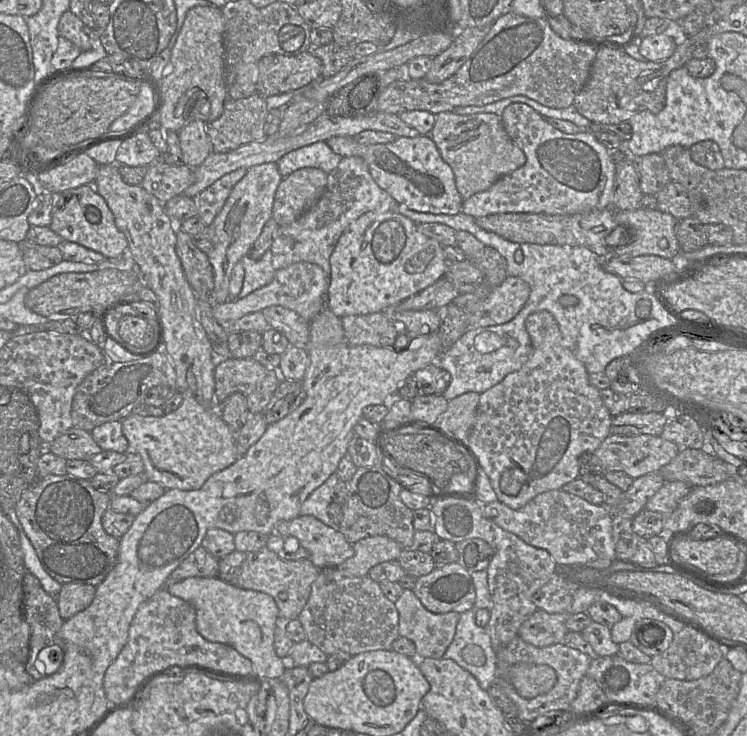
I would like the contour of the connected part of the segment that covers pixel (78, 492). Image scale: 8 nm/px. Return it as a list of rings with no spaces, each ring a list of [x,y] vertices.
[[[49,475],[46,477],[37,477],[33,484],[22,494],[20,500],[15,506],[15,511],[21,525],[31,541],[36,554],[44,570],[61,585],[68,583],[88,584],[97,587],[115,566],[118,558],[119,539],[107,534],[102,526],[102,516],[110,505],[110,493],[96,490],[90,481],[75,478],[70,475]]]

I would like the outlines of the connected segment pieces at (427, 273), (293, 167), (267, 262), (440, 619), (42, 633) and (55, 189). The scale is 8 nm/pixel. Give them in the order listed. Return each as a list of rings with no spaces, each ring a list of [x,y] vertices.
[[[391,211],[365,213],[345,229],[330,256],[327,308],[339,318],[382,311],[435,283],[443,277],[447,267],[443,246],[419,232],[408,217]]]
[[[319,141],[285,154],[277,162],[277,166],[283,178],[301,168],[318,168],[329,174],[342,158],[325,141]]]
[[[267,250],[260,259],[251,259],[245,255],[241,259],[244,268],[244,280],[237,299],[242,299],[257,289],[268,285],[275,274],[272,266],[272,252]]]
[[[404,589],[394,604],[398,612],[399,635],[414,643],[417,658],[443,658],[455,635],[459,613],[433,613],[425,608],[411,589]]]
[[[26,572],[22,587],[22,616],[30,627],[29,658],[25,666],[33,679],[39,680],[43,676],[35,670],[35,658],[45,647],[59,645],[62,648],[60,630],[64,620],[56,597],[48,594],[34,575]]]
[[[86,153],[80,154],[65,164],[38,175],[40,183],[53,194],[60,194],[82,185],[93,185],[99,165]]]

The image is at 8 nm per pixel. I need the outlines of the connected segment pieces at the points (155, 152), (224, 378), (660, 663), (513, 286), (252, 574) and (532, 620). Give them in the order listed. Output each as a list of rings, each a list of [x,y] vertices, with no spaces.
[[[139,133],[129,140],[121,142],[116,154],[119,166],[150,166],[160,155],[159,150],[150,140],[148,133]]]
[[[254,358],[218,359],[214,370],[215,406],[233,393],[243,394],[250,414],[261,413],[282,380],[279,367],[268,369]]]
[[[683,626],[678,633],[674,633],[669,647],[664,652],[651,657],[649,664],[665,678],[690,681],[711,674],[722,657],[720,643]]]
[[[507,276],[488,295],[470,318],[469,329],[504,324],[512,320],[527,302],[530,287],[523,279]]]
[[[263,547],[258,551],[247,553],[240,575],[233,584],[245,590],[254,590],[270,595],[279,609],[279,620],[287,622],[298,618],[306,605],[311,586],[319,575],[320,570],[309,560],[284,560]]]
[[[537,609],[523,621],[518,636],[535,647],[546,647],[562,643],[568,632],[565,622],[569,614],[548,613]]]

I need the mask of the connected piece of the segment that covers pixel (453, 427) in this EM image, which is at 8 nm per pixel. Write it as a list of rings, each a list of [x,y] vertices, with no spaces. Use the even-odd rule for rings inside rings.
[[[467,392],[448,401],[445,412],[431,429],[453,442],[465,443],[475,421],[480,394]]]

